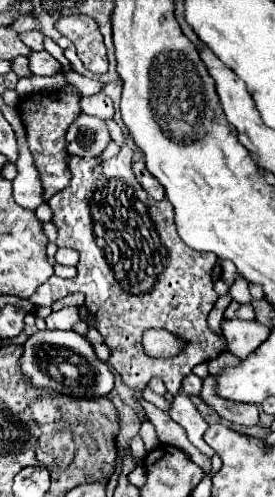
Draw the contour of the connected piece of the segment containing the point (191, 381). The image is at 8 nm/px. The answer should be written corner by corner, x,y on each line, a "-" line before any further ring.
194,373
184,377
184,381
182,381
182,389
186,391
186,395
198,395
200,387
202,387
202,379
198,375
194,375

